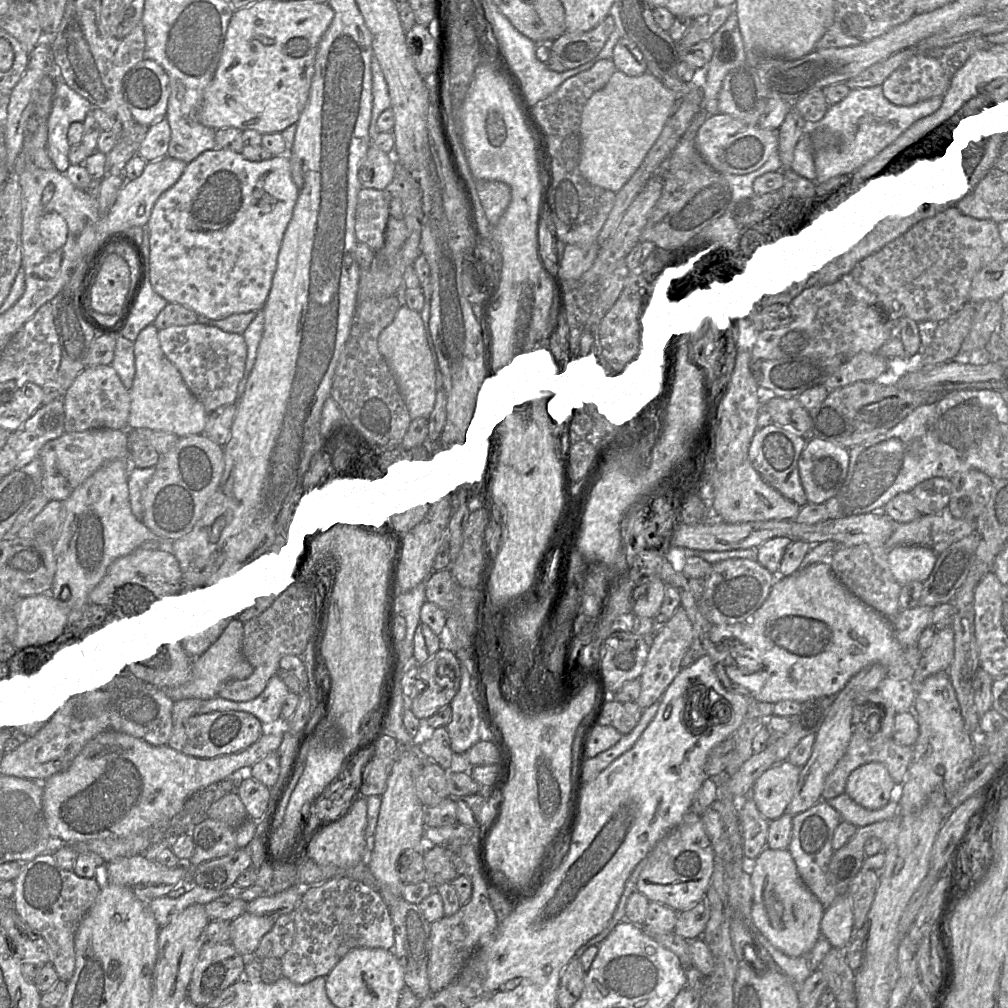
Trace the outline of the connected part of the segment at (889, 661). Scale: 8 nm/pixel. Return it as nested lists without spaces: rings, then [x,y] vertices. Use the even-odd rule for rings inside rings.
[[[824,561],[824,562],[819,562],[819,563],[815,563],[812,564],[808,567],[806,567],[805,569],[799,569],[796,573],[787,576],[787,577],[776,577],[771,590],[766,598],[766,600],[763,602],[763,604],[761,605],[761,607],[759,609],[757,609],[751,616],[749,616],[745,621],[740,622],[740,623],[736,623],[736,624],[721,624],[721,625],[713,625],[711,630],[710,630],[710,639],[712,642],[714,642],[715,644],[740,644],[743,643],[745,645],[745,648],[735,648],[734,649],[734,661],[737,661],[738,666],[740,666],[740,671],[741,671],[741,667],[748,667],[752,664],[754,664],[754,662],[752,662],[750,658],[751,655],[751,651],[747,648],[747,647],[751,647],[755,653],[758,655],[758,657],[760,658],[760,660],[762,661],[765,671],[767,673],[767,678],[765,681],[765,684],[763,685],[763,687],[761,688],[761,690],[754,695],[754,699],[757,702],[768,702],[768,703],[772,703],[775,704],[779,701],[782,700],[793,700],[793,701],[797,701],[799,703],[803,703],[805,701],[808,701],[812,698],[816,698],[816,697],[821,697],[821,696],[836,696],[844,687],[845,685],[848,683],[848,681],[856,674],[858,673],[861,669],[863,669],[864,667],[866,667],[867,665],[873,664],[873,663],[879,663],[881,665],[883,665],[886,669],[887,669],[887,677],[890,678],[894,678],[894,679],[911,679],[911,677],[913,676],[919,661],[922,657],[922,652],[918,649],[918,647],[915,646],[910,646],[910,647],[903,647],[899,641],[896,639],[895,637],[895,632],[894,632],[894,627],[890,627],[889,624],[882,619],[879,615],[877,615],[871,608],[869,608],[863,601],[861,601],[858,597],[856,597],[853,593],[851,593],[840,581],[839,579],[836,577],[836,575],[834,574],[833,570],[831,569],[830,563],[829,561]]]

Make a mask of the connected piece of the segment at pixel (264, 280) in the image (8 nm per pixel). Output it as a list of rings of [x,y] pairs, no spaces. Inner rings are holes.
[[[215,148],[201,153],[187,164],[178,181],[158,198],[146,224],[150,233],[149,280],[153,290],[168,303],[177,303],[211,320],[221,320],[233,314],[259,312],[268,298],[277,258],[286,228],[292,218],[298,198],[298,189],[291,175],[291,162],[287,154],[273,156],[268,160],[250,161],[241,153]]]

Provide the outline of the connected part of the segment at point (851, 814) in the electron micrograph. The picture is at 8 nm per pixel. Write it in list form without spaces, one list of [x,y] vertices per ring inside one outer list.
[[[843,793],[827,802],[839,813],[841,820],[847,821],[857,828],[898,816],[898,804],[894,801],[889,801],[880,809],[869,810]]]

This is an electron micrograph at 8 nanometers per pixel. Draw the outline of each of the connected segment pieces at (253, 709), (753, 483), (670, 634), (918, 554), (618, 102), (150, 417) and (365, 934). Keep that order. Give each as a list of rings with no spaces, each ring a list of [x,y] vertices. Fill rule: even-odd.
[[[279,669],[267,682],[263,692],[257,697],[243,702],[235,702],[235,710],[247,711],[257,716],[262,723],[284,722],[281,707],[287,696],[286,674]]]
[[[749,458],[743,459],[738,466],[726,473],[716,472],[712,512],[726,522],[794,519],[800,508],[768,485],[754,469]]]
[[[679,606],[672,617],[651,636],[651,645],[647,660],[640,675],[641,693],[636,702],[646,709],[656,701],[660,701],[667,687],[680,672],[681,661],[693,640],[693,628],[686,611]]]
[[[898,545],[888,549],[887,561],[895,580],[901,585],[912,581],[923,583],[930,576],[937,560],[937,554],[929,547],[919,545]]]
[[[616,70],[608,83],[595,92],[583,108],[580,124],[579,170],[581,175],[590,184],[617,194],[641,167],[677,105],[676,96],[649,72],[632,77]]]
[[[150,324],[140,331],[134,342],[135,376],[129,390],[128,429],[162,431],[178,438],[203,434],[208,413],[187,388],[178,369],[163,353],[158,332]]]
[[[332,878],[307,889],[292,914],[296,934],[281,963],[283,976],[295,984],[306,984],[317,977],[326,977],[355,948],[393,951],[394,929],[389,909],[377,890],[358,880]]]

